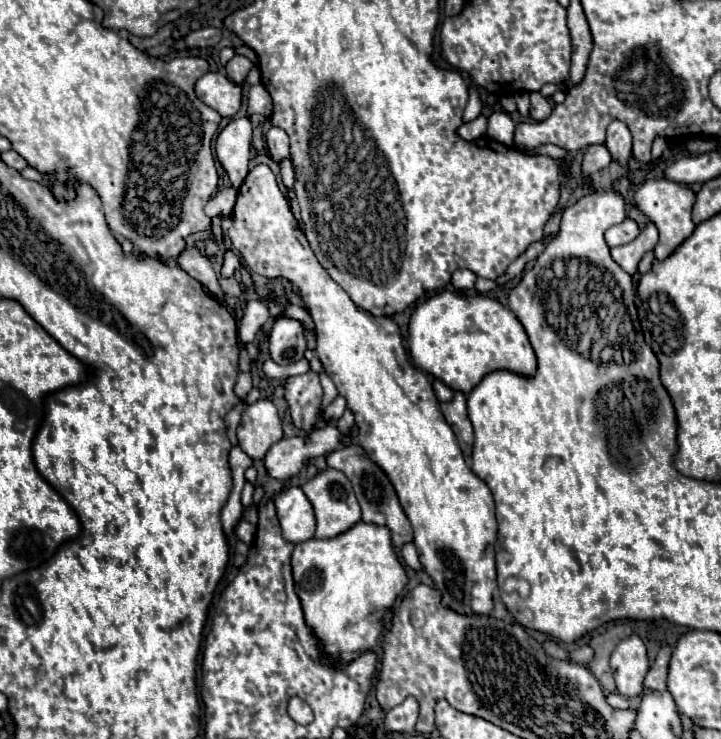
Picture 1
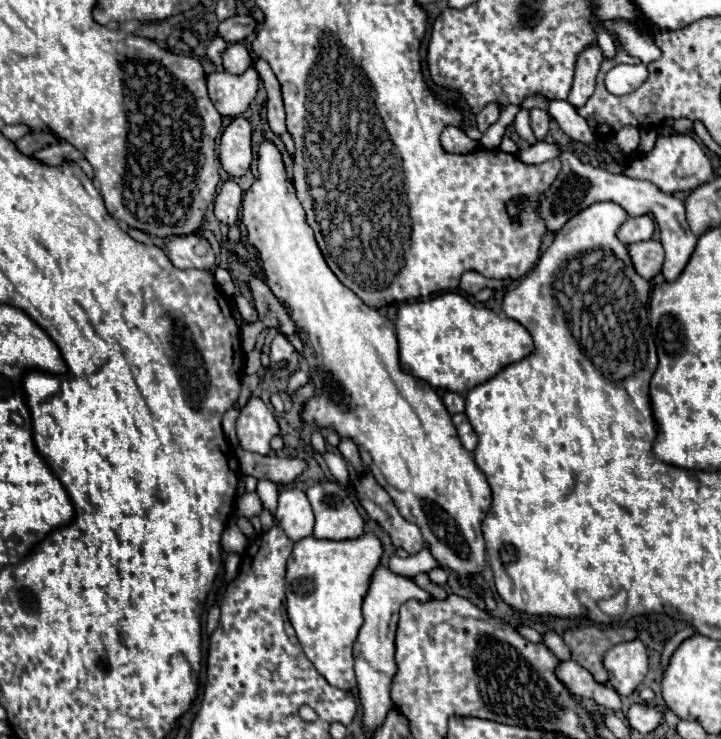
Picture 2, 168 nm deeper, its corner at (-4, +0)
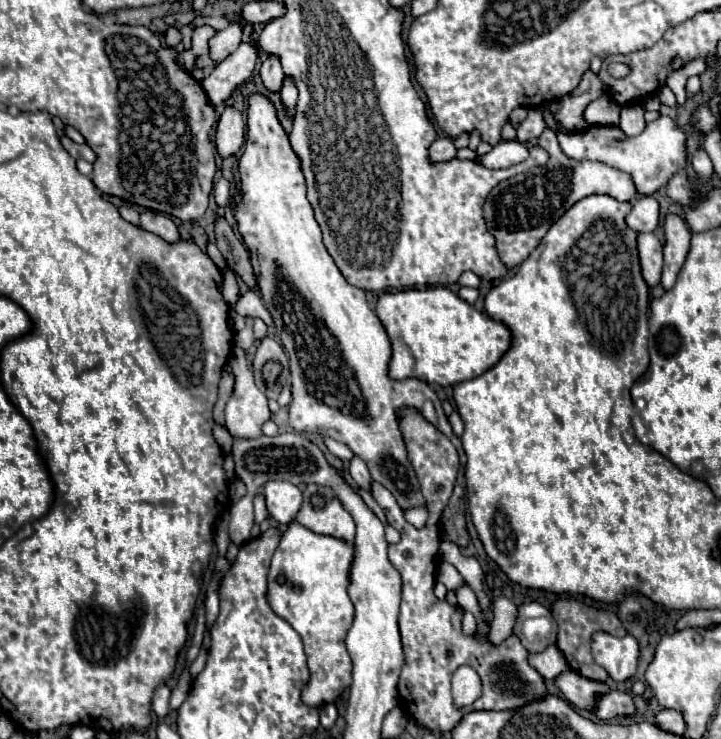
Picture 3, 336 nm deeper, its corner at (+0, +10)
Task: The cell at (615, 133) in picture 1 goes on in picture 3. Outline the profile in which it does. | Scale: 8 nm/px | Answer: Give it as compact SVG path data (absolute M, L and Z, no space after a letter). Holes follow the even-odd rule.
M624 106L618 128L624 130L624 134L628 134L628 136L638 136L646 128L642 106Z

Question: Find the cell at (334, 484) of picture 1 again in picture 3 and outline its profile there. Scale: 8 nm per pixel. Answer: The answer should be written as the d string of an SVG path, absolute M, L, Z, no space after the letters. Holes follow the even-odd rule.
M306 486L304 504L296 516L296 522L312 532L336 536L346 542L354 542L356 536L354 518L344 510L340 498L330 486Z

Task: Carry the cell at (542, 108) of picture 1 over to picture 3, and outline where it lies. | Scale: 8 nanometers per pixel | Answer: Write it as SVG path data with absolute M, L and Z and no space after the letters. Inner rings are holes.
M530 108L528 118L518 128L518 140L524 142L524 144L530 144L544 132L544 128L546 128L546 124L544 124L542 110L540 108Z

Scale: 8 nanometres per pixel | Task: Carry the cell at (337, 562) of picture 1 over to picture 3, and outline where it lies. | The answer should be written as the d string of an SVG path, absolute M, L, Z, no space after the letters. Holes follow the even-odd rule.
M292 522L286 528L272 556L268 602L304 642L310 682L302 690L302 702L308 706L328 704L352 684L352 662L344 646L346 632L354 620L354 606L348 596L352 562L354 544L334 536L316 534L298 522Z

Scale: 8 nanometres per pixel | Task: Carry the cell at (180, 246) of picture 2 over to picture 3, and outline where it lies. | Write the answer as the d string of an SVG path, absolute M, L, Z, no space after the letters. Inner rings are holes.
M144 210L140 214L140 226L156 236L160 236L162 240L170 242L170 244L176 244L182 236L180 236L180 230L176 228L176 224L172 222L172 218L164 216L164 214L158 214L158 212L152 212L152 210Z

